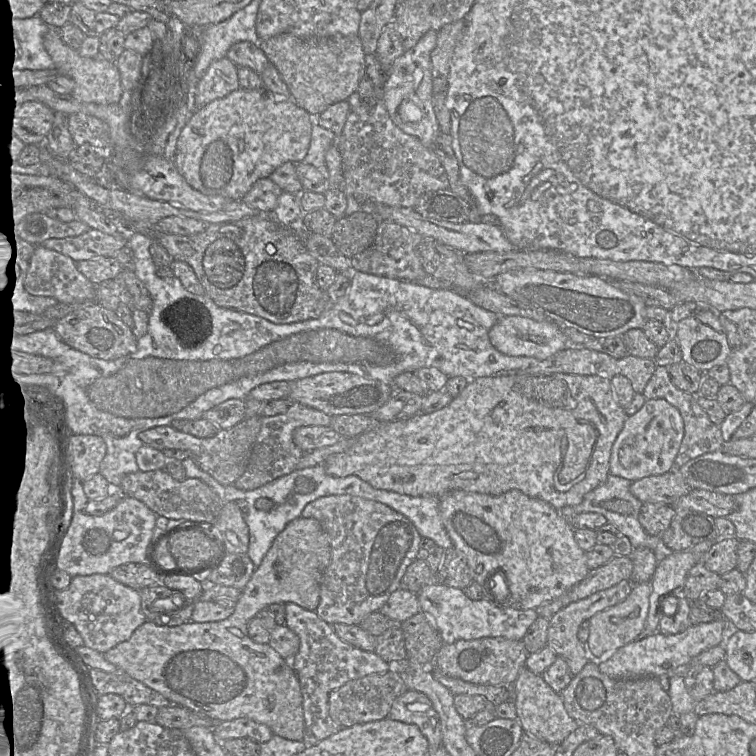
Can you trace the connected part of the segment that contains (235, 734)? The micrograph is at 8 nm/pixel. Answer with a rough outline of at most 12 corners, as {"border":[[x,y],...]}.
{"border":[[248,718],[214,723],[220,742],[251,738],[262,744],[274,735]]}

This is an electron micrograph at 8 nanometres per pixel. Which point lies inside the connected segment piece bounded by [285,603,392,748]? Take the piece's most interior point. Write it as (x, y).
(324, 662)

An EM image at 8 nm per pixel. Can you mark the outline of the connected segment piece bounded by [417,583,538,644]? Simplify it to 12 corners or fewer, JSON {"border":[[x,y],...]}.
{"border":[[428,584],[417,596],[445,644],[522,640],[538,617],[463,589]]}

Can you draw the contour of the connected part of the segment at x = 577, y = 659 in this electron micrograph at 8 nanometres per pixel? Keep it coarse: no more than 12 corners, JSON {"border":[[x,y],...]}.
{"border":[[631,579],[570,603],[549,619],[546,645],[573,676],[592,659],[580,624],[624,601]]}

